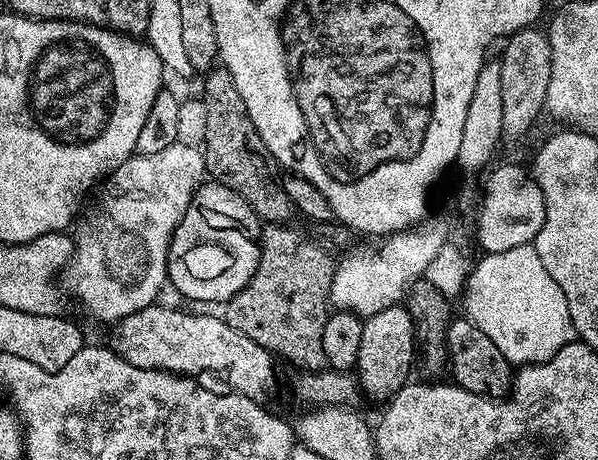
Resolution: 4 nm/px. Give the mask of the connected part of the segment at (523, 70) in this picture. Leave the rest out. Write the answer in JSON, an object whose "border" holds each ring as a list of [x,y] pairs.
{"border":[[[537,26],[525,27],[505,40],[506,48],[500,57],[501,100],[503,102],[503,136],[518,139],[529,133],[534,122],[546,111],[548,97],[548,80],[552,78],[552,45],[549,34],[545,30],[538,31]]]}

